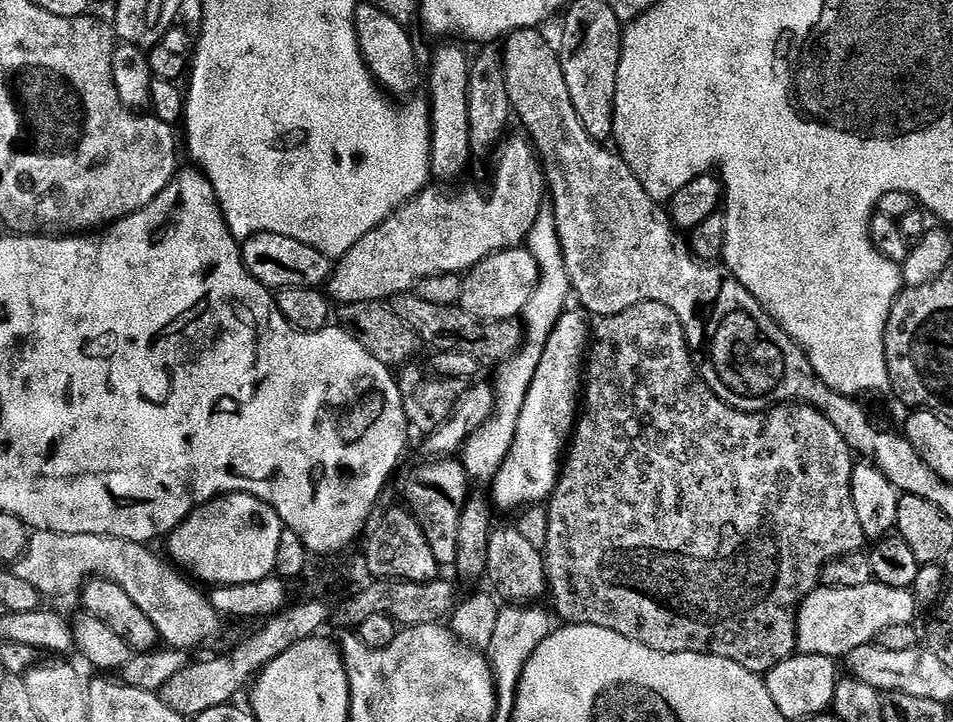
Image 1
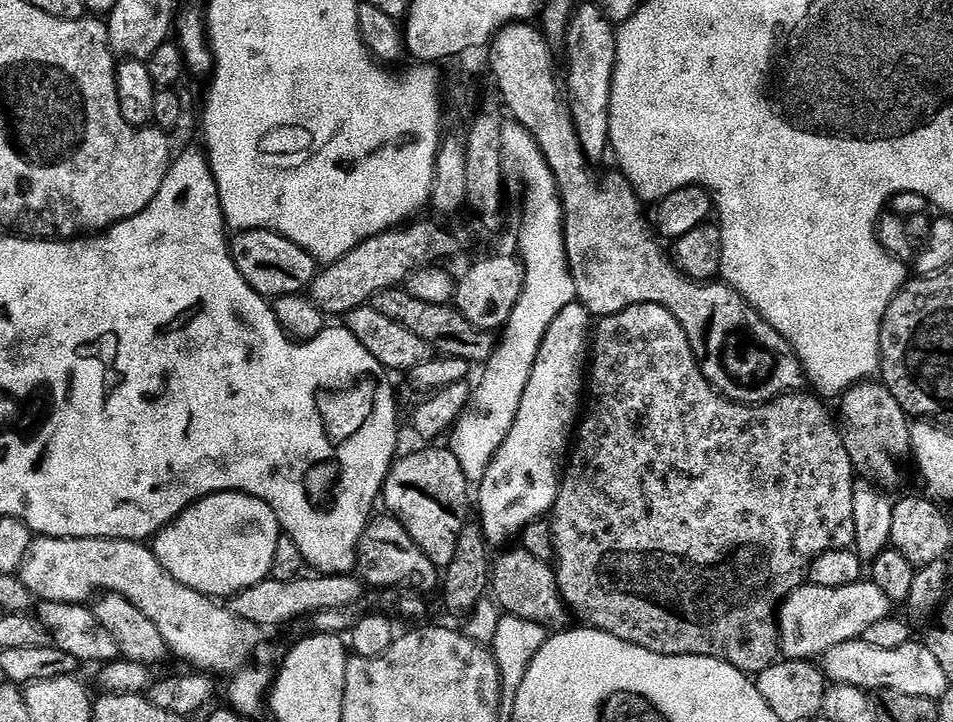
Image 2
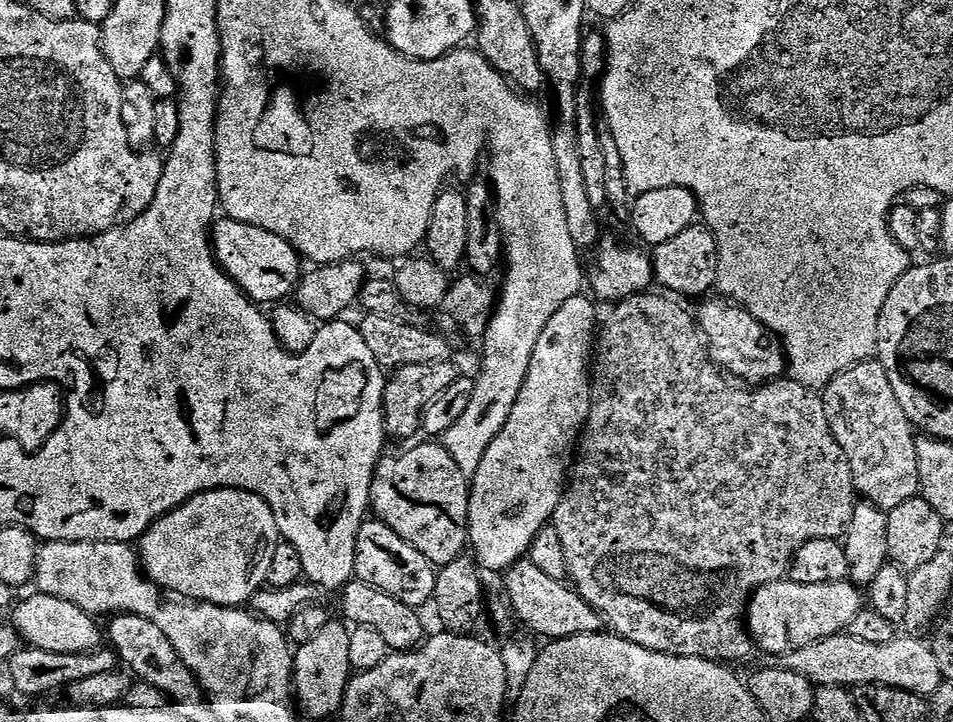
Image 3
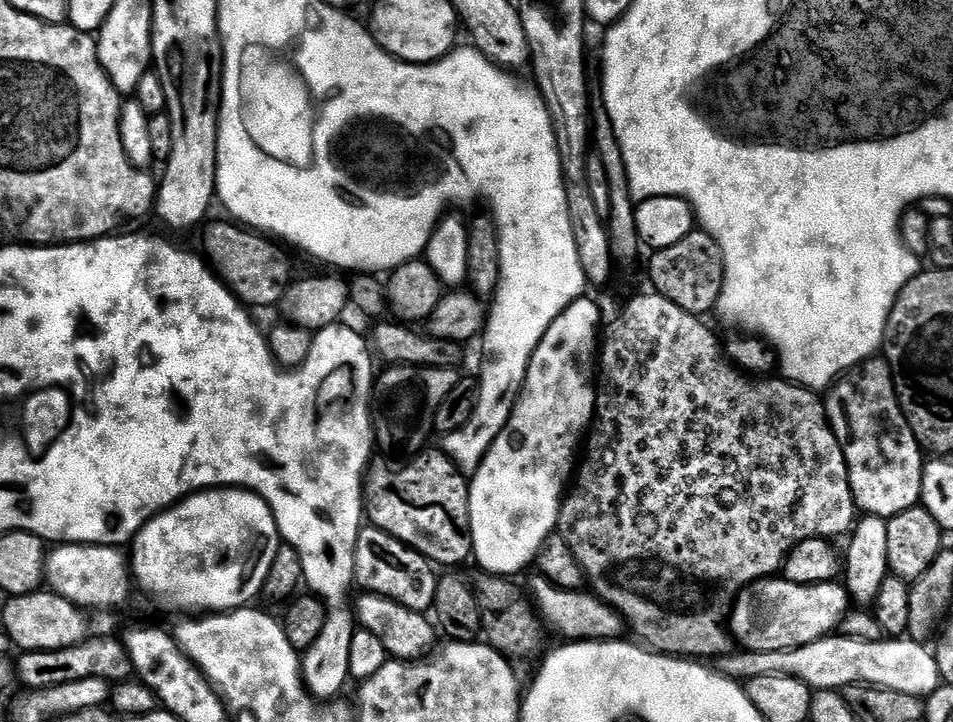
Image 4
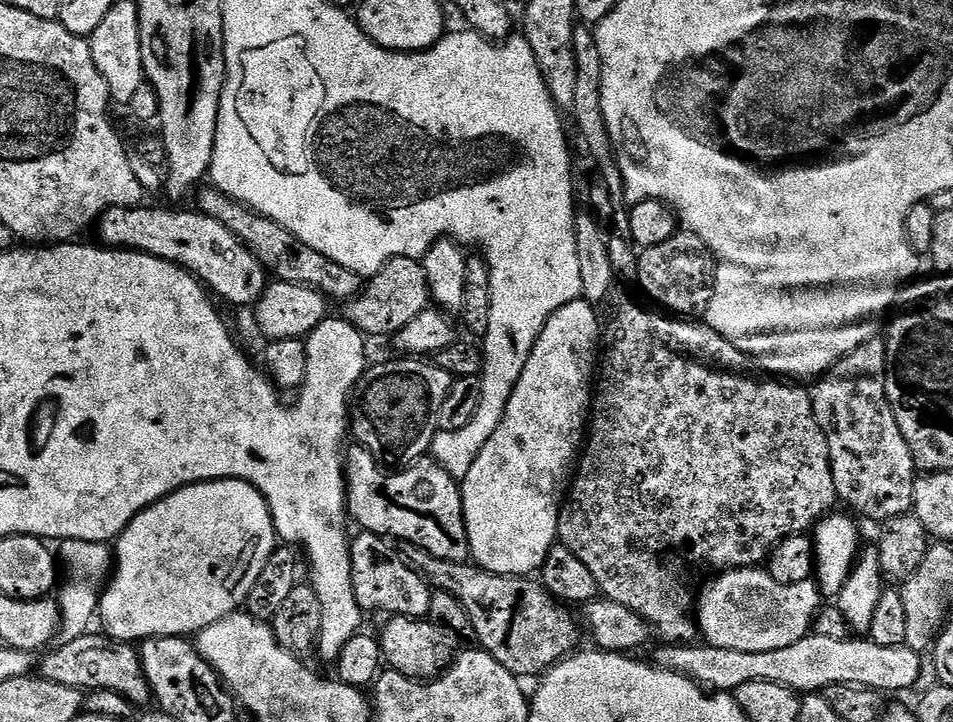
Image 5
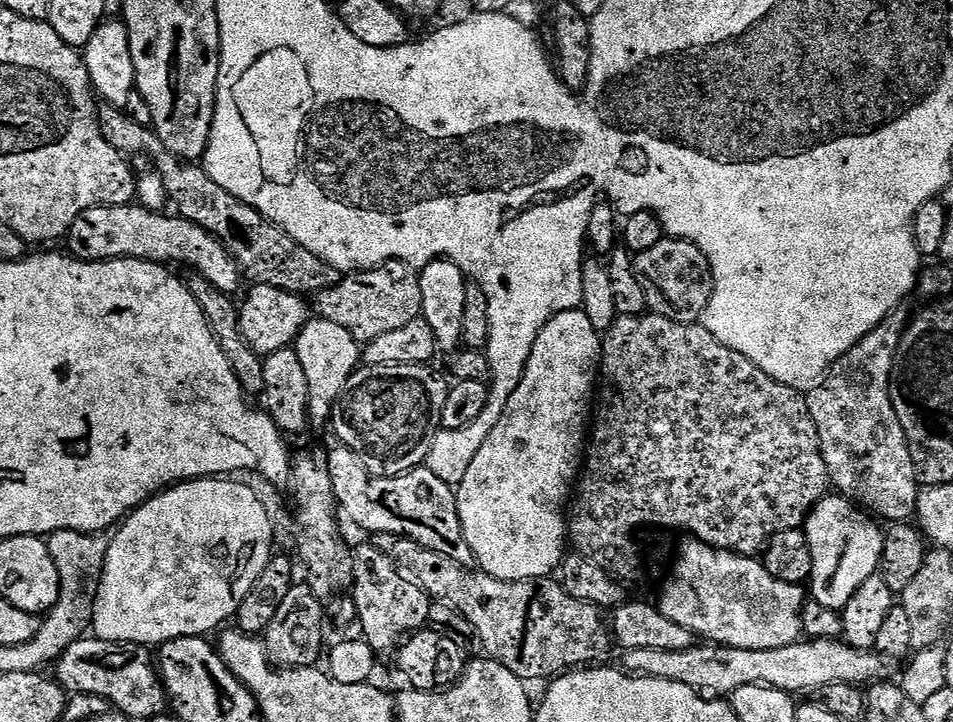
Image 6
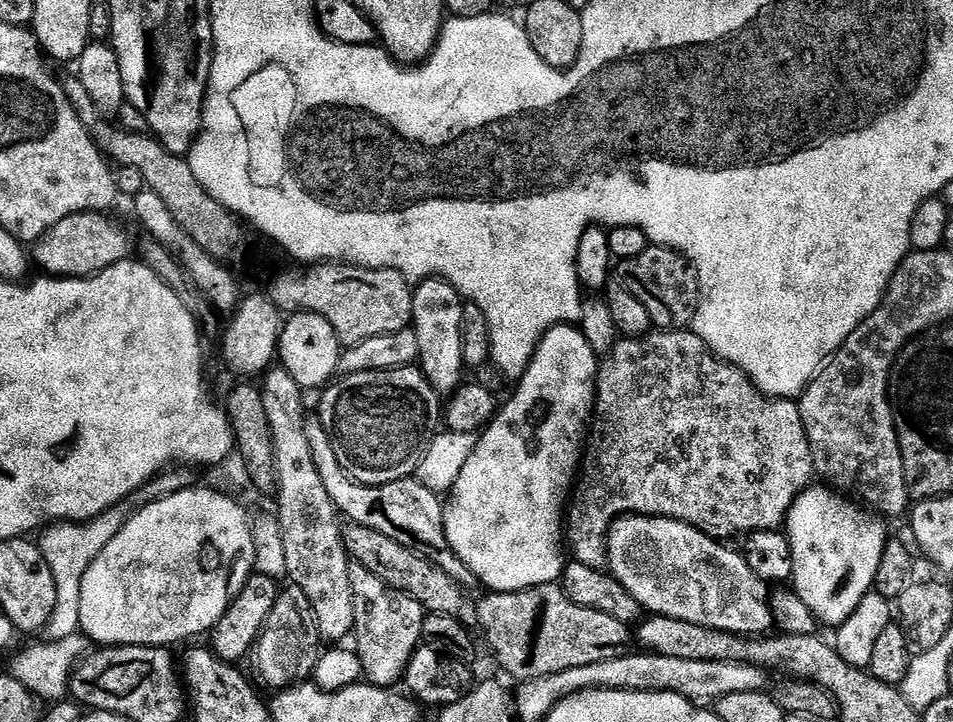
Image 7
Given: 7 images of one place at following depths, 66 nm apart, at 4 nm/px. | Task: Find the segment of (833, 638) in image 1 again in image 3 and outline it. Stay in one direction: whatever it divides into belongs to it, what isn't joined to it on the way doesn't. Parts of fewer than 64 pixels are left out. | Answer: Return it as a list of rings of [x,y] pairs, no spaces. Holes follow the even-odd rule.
[[[785,578],[776,584],[767,584],[758,589],[750,601],[751,639],[759,651],[761,648],[772,656],[783,658],[820,640],[841,635],[862,611],[860,596],[862,600],[861,589],[850,582],[802,586]]]

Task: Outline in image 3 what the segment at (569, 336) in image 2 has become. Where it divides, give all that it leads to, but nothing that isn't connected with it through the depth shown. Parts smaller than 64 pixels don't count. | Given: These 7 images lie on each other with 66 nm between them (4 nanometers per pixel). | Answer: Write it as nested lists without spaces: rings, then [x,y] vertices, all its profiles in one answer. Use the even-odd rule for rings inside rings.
[[[577,294],[568,299],[550,318],[550,322],[546,322],[542,334],[538,334],[538,342],[530,358],[530,370],[526,370],[526,382],[522,382],[518,402],[514,402],[514,410],[510,410],[510,418],[506,418],[506,426],[502,426],[494,442],[490,442],[482,458],[482,466],[478,466],[475,476],[471,477],[468,534],[471,551],[481,569],[488,571],[489,568],[500,574],[525,559],[536,535],[549,527],[560,495],[564,493],[570,476],[570,461],[584,425],[588,423],[592,405],[590,365],[594,360],[594,337],[598,332],[597,305],[585,296]]]

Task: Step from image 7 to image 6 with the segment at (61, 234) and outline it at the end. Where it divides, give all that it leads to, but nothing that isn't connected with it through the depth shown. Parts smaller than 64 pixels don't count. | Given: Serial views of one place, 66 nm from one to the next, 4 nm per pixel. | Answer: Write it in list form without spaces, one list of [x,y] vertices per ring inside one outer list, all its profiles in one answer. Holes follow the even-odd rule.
[[[105,206],[86,210],[74,222],[66,237],[72,259],[86,264],[111,260],[150,260],[153,264],[189,264],[193,273],[208,279],[220,292],[235,294],[242,273],[229,252],[208,232],[194,226],[179,214],[164,216],[143,206]]]

